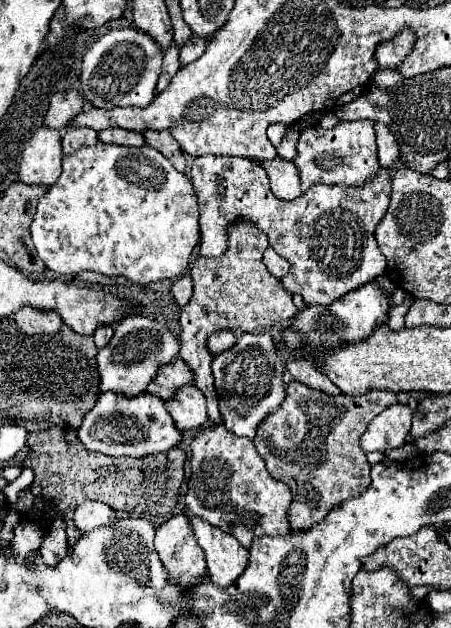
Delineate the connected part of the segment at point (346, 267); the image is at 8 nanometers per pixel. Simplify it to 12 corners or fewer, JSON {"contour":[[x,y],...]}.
{"contour":[[239,157],[193,161],[199,255],[249,221],[281,285],[329,305],[385,273],[391,173],[277,199]]}

